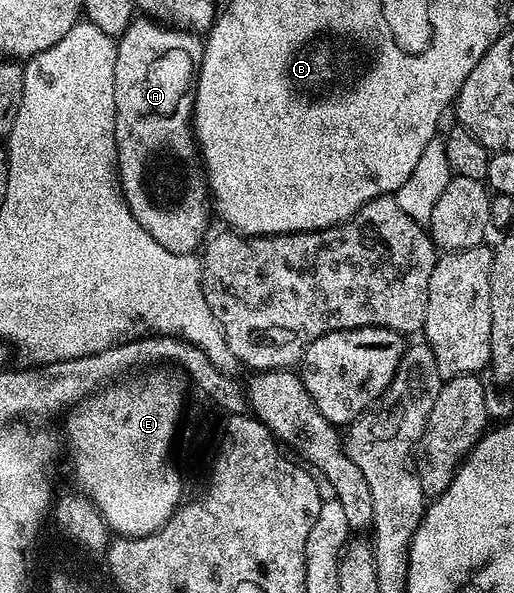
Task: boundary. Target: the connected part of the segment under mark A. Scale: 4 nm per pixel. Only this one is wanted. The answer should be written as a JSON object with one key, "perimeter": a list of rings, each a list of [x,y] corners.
{"perimeter":[[[137,17],[126,29],[126,33],[119,36],[116,43],[116,60],[114,61],[114,113],[116,114],[116,170],[118,172],[118,186],[128,204],[130,213],[166,249],[179,255],[191,255],[205,242],[204,230],[208,227],[208,207],[210,211],[210,183],[198,162],[198,140],[194,134],[194,108],[196,106],[196,80],[200,74],[200,65],[204,62],[204,43],[199,34],[179,26],[163,27],[152,17]]]}

